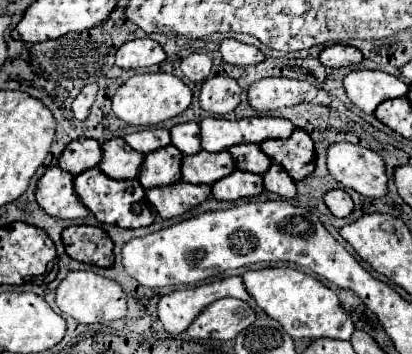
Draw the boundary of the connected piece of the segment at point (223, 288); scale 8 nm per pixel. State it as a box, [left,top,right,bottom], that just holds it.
[159,276,261,334]

